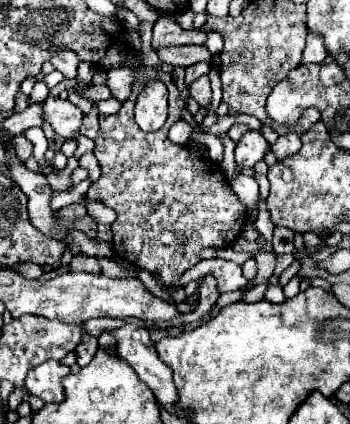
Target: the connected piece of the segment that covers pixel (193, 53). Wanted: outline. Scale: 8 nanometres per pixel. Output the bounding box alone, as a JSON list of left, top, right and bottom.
[157,45,213,67]

